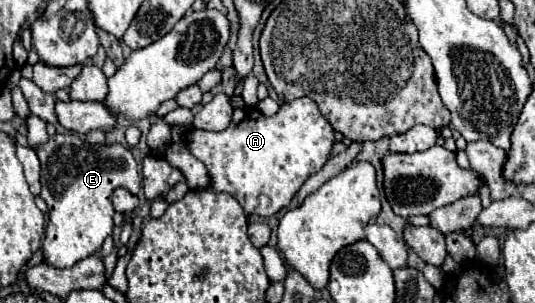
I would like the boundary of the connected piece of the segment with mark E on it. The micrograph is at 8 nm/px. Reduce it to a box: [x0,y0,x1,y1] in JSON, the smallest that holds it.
[34,133,141,267]

